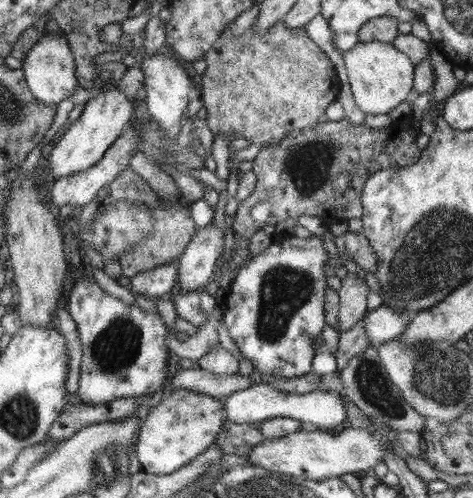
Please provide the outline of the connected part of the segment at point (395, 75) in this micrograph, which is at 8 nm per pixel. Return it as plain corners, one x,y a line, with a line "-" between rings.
379,40
359,42
344,53
349,85
355,103
365,114
387,114
406,101
413,88
415,65
392,44

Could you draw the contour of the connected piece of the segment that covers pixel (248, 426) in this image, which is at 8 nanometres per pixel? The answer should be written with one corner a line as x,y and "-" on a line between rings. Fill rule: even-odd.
226,420
216,438
216,446
223,455
248,455
252,447
265,439
258,428
258,423
235,424

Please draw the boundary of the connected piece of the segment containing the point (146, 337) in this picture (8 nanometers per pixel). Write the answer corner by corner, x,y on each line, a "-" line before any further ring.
83,275
69,296
69,313
82,343
76,395
86,405
104,405
120,398
159,395
166,382
167,326
158,313
126,304
100,288
93,275

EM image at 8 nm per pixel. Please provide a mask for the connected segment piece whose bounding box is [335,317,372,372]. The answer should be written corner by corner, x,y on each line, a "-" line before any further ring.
362,317
350,330
340,333
338,351
336,352
337,370
340,372
351,358
364,352
372,345
365,331
365,318

